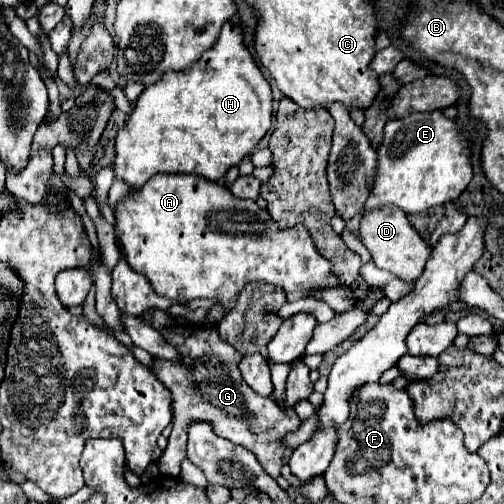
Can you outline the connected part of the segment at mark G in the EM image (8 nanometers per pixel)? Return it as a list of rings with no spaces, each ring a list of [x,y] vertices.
[[[173,322],[163,330],[163,336],[177,348],[181,358],[175,362],[153,358],[151,366],[151,372],[157,376],[157,380],[173,394],[173,432],[169,436],[169,446],[159,460],[161,474],[179,478],[179,466],[187,456],[187,426],[193,422],[207,422],[213,426],[217,436],[251,450],[263,470],[277,480],[281,476],[281,466],[291,456],[291,450],[281,446],[281,436],[295,430],[301,422],[295,410],[283,410],[271,398],[255,394],[243,382],[237,368],[243,354],[219,338],[217,326]]]

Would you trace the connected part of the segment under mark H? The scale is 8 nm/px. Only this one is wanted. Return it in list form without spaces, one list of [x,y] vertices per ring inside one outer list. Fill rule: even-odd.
[[[225,22],[221,32],[219,32],[219,38],[217,42],[213,44],[213,48],[209,48],[197,62],[193,62],[191,66],[183,68],[183,70],[167,70],[163,74],[163,78],[159,78],[155,84],[147,86],[143,90],[143,94],[137,98],[137,104],[131,112],[131,116],[127,118],[127,124],[119,130],[117,134],[117,142],[115,142],[115,150],[119,152],[119,156],[115,156],[115,178],[119,180],[125,180],[129,186],[143,186],[143,182],[147,182],[151,176],[155,174],[195,174],[195,176],[201,176],[205,180],[211,180],[211,182],[219,182],[227,170],[231,166],[237,166],[257,144],[259,140],[269,132],[271,128],[271,116],[273,116],[273,96],[271,96],[271,86],[269,82],[263,78],[259,66],[255,64],[251,52],[245,48],[243,44],[243,28],[233,24],[233,22]]]

